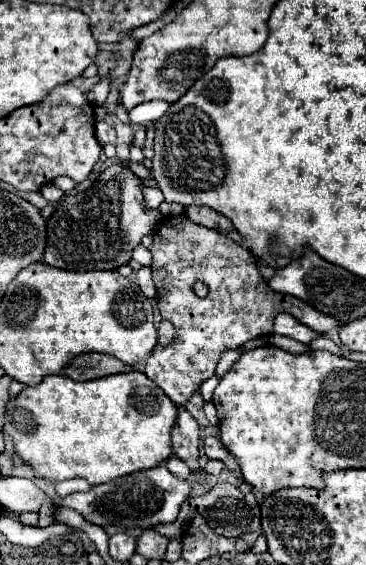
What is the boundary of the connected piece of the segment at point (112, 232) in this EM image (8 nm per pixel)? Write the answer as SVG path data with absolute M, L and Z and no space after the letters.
M112 164L84 192L70 194L56 204L54 214L46 222L48 244L44 264L60 270L116 270L126 264L142 236L156 232L164 216L144 204L140 178L126 164Z

